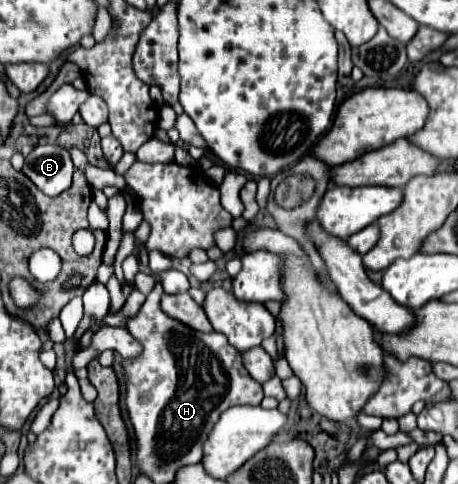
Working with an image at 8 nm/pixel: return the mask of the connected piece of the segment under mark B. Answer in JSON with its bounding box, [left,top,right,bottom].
[23,145,73,197]

